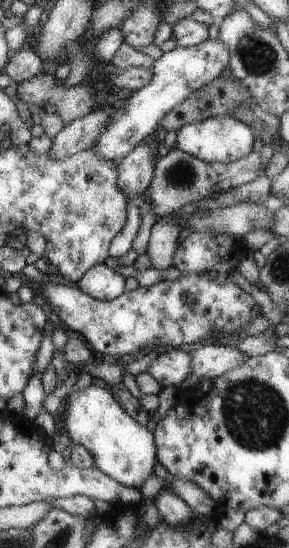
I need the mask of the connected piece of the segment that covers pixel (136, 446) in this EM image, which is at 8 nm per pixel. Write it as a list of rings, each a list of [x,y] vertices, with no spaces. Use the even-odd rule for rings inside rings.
[[[91,384],[82,393],[65,399],[67,416],[66,423],[67,434],[74,445],[81,445],[90,452],[93,457],[95,467],[102,473],[105,473],[110,479],[122,484],[124,487],[131,487],[140,490],[145,480],[153,475],[156,468],[158,454],[154,434],[147,426],[138,423],[130,414],[127,414],[118,400],[108,388],[101,388],[96,384]]]

